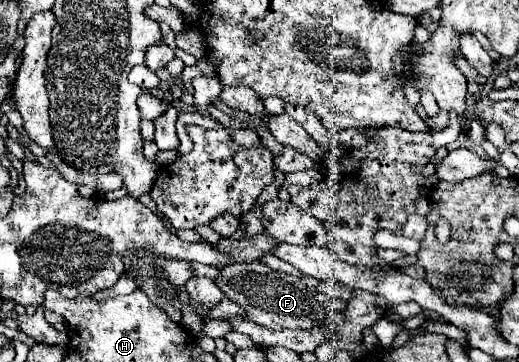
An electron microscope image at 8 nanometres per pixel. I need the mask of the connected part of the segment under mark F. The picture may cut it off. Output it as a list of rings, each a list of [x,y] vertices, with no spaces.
[[[234,263],[220,269],[220,277],[214,279],[218,289],[236,305],[242,305],[246,315],[264,327],[270,327],[274,331],[280,329],[310,329],[312,325],[326,323],[324,307],[314,299],[314,295],[308,291],[308,287],[300,281],[296,275],[272,271],[264,263]]]

